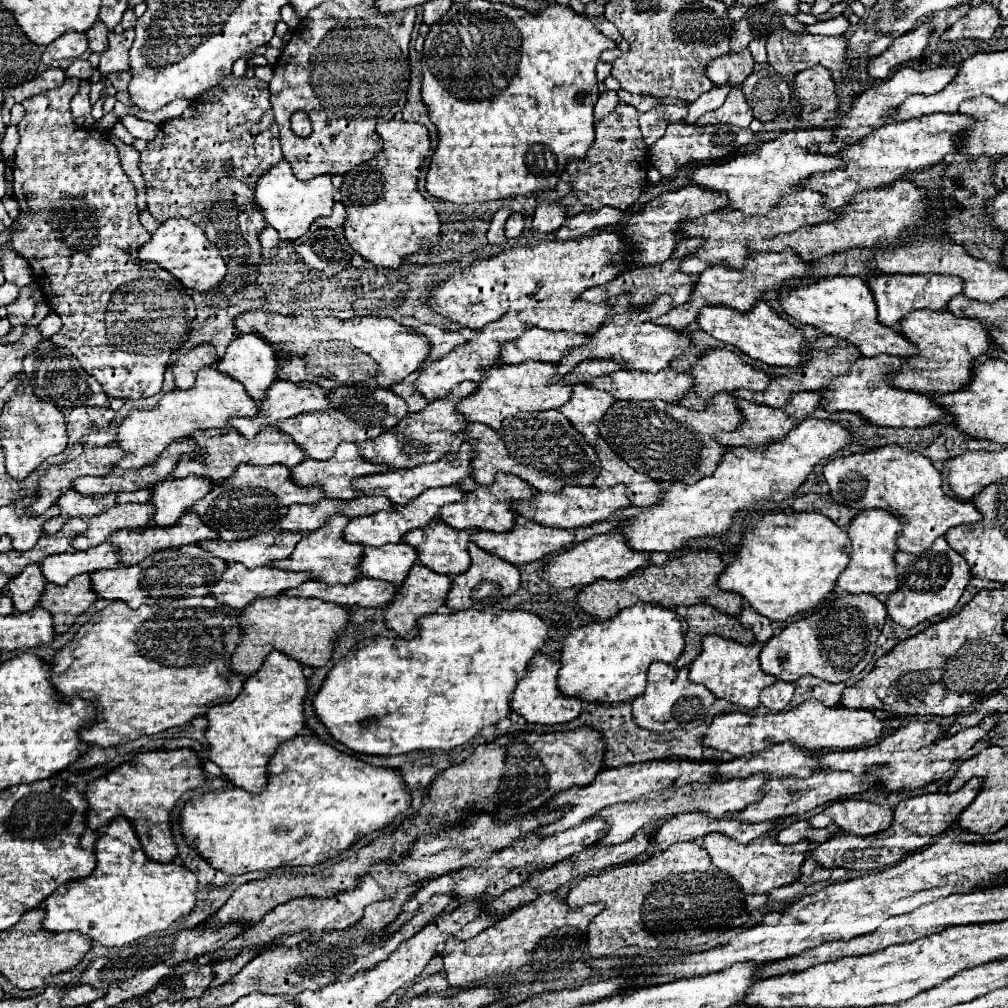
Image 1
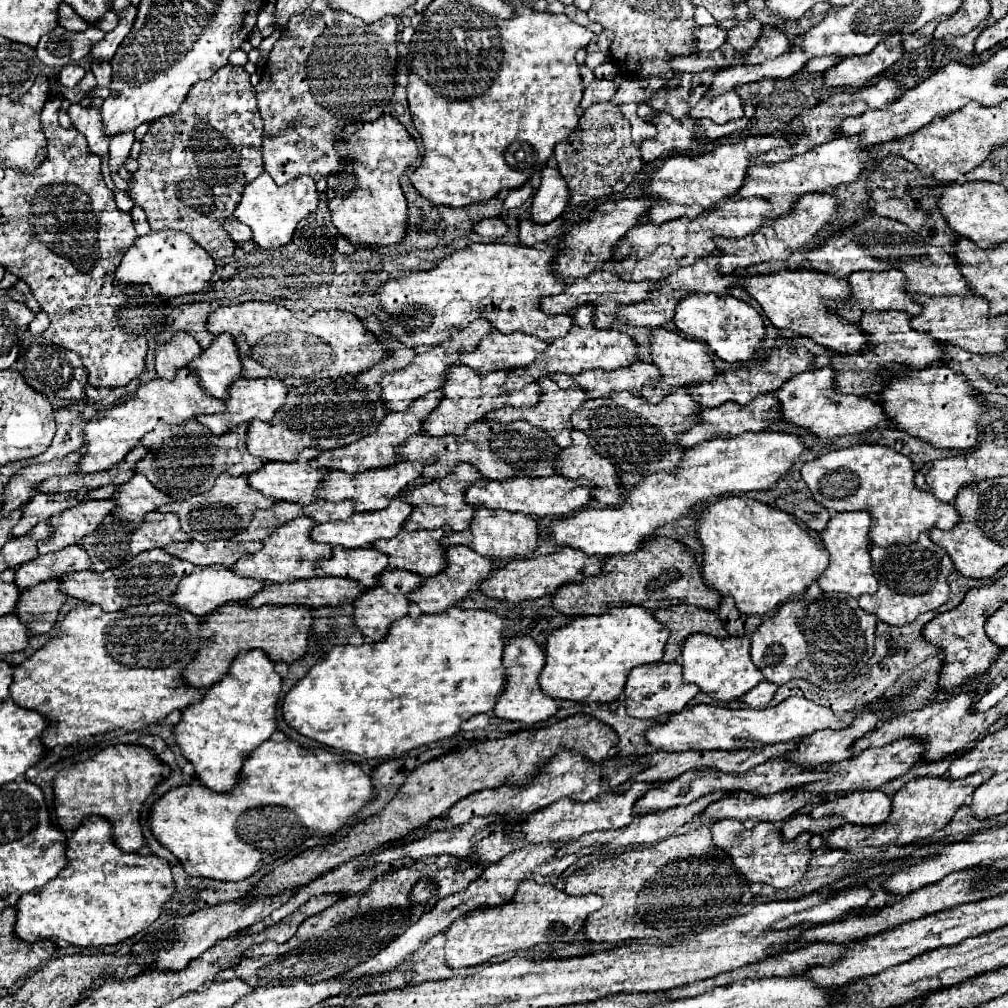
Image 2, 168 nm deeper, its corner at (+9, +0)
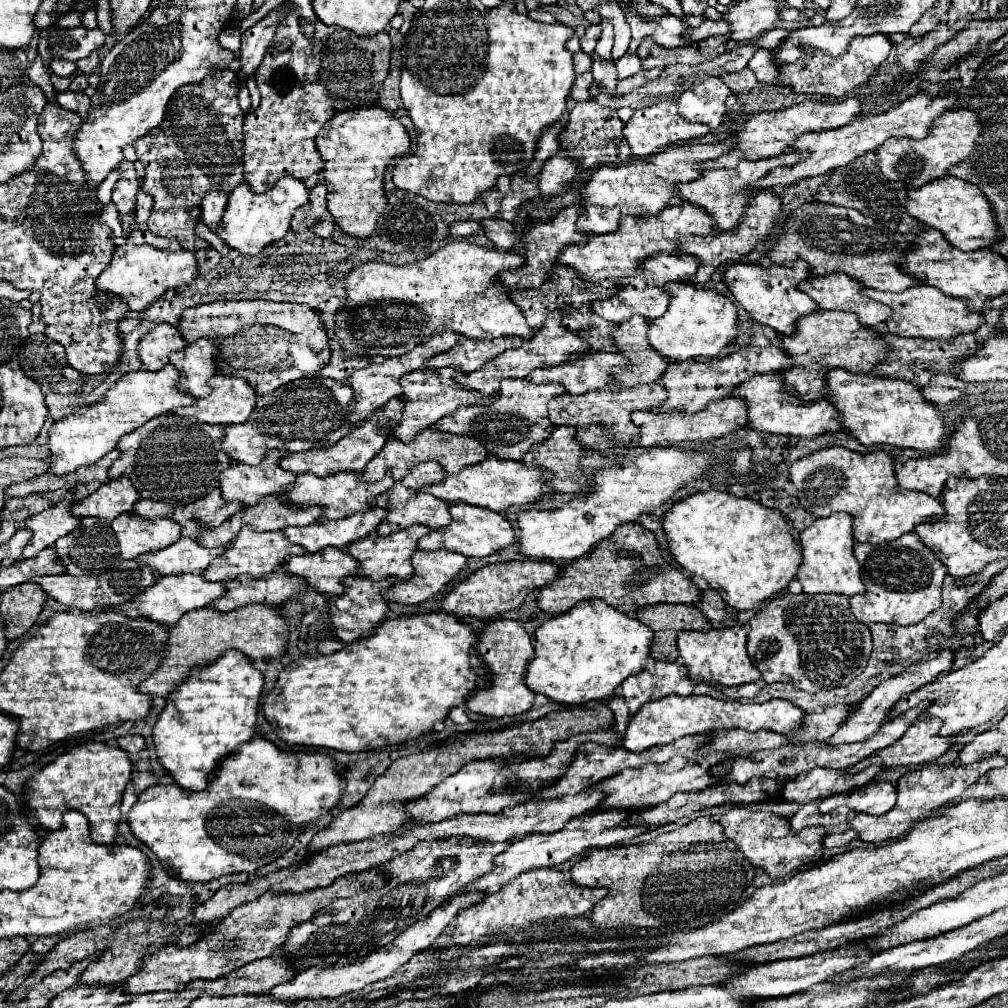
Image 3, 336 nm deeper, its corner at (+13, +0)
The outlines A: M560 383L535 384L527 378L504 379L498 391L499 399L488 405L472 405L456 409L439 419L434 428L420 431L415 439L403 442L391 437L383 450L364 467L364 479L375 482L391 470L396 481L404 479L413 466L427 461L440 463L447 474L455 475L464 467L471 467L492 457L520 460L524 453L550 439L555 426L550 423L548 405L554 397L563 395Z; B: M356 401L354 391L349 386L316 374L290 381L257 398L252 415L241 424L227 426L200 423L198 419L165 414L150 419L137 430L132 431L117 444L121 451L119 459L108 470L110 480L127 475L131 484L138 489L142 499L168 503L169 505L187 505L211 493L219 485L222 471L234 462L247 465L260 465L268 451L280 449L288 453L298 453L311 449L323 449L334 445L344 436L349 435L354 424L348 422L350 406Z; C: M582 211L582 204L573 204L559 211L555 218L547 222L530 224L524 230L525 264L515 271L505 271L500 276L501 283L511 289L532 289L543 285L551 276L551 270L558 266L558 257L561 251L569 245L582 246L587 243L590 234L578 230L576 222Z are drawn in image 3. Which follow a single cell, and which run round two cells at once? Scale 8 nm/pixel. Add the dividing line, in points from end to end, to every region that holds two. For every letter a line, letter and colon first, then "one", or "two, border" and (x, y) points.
A: two, border (434, 428), (460, 435), (472, 435), (496, 456)
B: two, border (224, 426), (221, 448), (233, 462)
C: one

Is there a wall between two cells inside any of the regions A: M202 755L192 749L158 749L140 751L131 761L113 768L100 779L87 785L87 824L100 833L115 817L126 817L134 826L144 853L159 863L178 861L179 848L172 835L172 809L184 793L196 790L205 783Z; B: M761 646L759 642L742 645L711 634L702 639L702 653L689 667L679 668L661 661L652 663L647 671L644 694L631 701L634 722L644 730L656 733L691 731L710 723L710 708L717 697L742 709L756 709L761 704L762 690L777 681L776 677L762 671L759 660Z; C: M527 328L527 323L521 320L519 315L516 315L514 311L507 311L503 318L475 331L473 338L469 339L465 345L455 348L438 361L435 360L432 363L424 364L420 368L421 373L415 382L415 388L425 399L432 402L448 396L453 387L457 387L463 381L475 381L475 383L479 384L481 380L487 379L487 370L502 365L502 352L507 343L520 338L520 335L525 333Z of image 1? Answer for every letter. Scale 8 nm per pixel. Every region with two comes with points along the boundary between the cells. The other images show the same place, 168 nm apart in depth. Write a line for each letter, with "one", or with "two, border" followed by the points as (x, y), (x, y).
A: one
B: two, border (689, 667), (688, 678), (692, 682), (703, 684), (716, 697)
C: one

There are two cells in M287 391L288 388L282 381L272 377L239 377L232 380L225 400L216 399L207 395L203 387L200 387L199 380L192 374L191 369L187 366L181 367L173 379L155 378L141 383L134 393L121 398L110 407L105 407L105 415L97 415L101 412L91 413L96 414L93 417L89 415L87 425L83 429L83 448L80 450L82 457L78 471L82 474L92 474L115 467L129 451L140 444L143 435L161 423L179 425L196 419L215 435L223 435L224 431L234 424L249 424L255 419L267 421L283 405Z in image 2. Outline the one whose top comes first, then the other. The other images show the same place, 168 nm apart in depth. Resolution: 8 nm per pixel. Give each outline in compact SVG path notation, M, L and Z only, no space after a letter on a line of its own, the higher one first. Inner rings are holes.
M181 367L177 370L175 378L170 380L155 378L152 381L147 381L147 383L141 383L134 393L131 395L121 398L116 403L112 404L110 407L105 407L105 415L97 415L101 412L93 412L91 414L96 414L87 418L87 425L83 429L83 448L80 450L82 455L81 460L79 460L78 471L82 474L92 474L98 471L105 471L108 468L115 467L115 465L121 463L124 457L134 449L134 447L140 444L140 439L147 432L152 431L156 425L161 423L167 423L169 425L179 425L189 421L190 419L196 419L197 415L201 414L215 414L223 412L224 410L224 400L216 399L215 397L210 397L204 391L203 387L200 387L199 380L194 374L192 374L191 369L188 367Z
M239 377L232 380L231 386L227 389L228 396L224 400L223 412L197 415L196 421L206 425L215 435L223 435L224 431L229 430L230 426L234 426L234 424L249 424L255 419L267 421L283 405L284 400L287 398L287 391L288 388L282 381L272 377Z

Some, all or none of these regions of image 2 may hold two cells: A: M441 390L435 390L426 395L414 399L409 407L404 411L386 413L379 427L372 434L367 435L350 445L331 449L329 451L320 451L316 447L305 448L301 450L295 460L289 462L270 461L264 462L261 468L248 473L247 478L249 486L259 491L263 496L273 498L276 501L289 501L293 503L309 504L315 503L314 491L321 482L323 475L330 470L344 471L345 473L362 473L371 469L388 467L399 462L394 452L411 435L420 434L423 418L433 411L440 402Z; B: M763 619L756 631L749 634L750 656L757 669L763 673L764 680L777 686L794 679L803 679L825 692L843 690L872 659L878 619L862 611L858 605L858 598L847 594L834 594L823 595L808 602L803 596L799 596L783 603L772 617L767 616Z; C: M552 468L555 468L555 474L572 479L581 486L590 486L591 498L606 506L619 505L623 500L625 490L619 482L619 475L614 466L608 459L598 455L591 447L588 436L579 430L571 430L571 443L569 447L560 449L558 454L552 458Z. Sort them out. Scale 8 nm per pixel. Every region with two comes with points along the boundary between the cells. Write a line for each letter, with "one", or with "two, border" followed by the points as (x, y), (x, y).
A: two, border (320, 452), (309, 463), (315, 468), (324, 468), (328, 471)
B: one
C: one

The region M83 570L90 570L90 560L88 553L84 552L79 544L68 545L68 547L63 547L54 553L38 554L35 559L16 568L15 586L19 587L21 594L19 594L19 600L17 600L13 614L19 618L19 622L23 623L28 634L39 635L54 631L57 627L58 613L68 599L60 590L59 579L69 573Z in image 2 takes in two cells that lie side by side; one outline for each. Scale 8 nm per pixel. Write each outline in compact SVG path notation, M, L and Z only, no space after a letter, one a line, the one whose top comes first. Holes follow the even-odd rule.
M79 544L68 545L54 553L40 555L16 568L15 586L19 590L32 587L49 579L59 580L69 573L90 570L88 553Z
M49 579L21 590L13 614L28 634L45 634L57 627L58 613L67 599L60 590L60 581Z

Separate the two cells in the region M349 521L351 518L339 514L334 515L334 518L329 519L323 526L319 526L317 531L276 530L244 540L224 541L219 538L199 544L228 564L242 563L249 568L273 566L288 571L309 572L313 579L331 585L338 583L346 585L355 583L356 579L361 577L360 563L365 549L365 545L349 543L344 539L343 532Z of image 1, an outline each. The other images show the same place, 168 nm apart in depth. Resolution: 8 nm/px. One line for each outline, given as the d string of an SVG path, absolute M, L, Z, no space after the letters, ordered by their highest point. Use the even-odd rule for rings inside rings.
M334 515L334 518L319 526L317 531L305 532L304 537L293 549L292 555L287 559L272 562L272 566L294 572L309 572L313 579L331 585L355 583L356 579L361 577L360 563L365 545L349 543L344 539L343 532L349 521L351 518L345 515Z
M276 530L244 540L224 541L219 538L199 544L228 564L242 563L254 568L272 566L272 562L287 559L304 535L303 531Z

